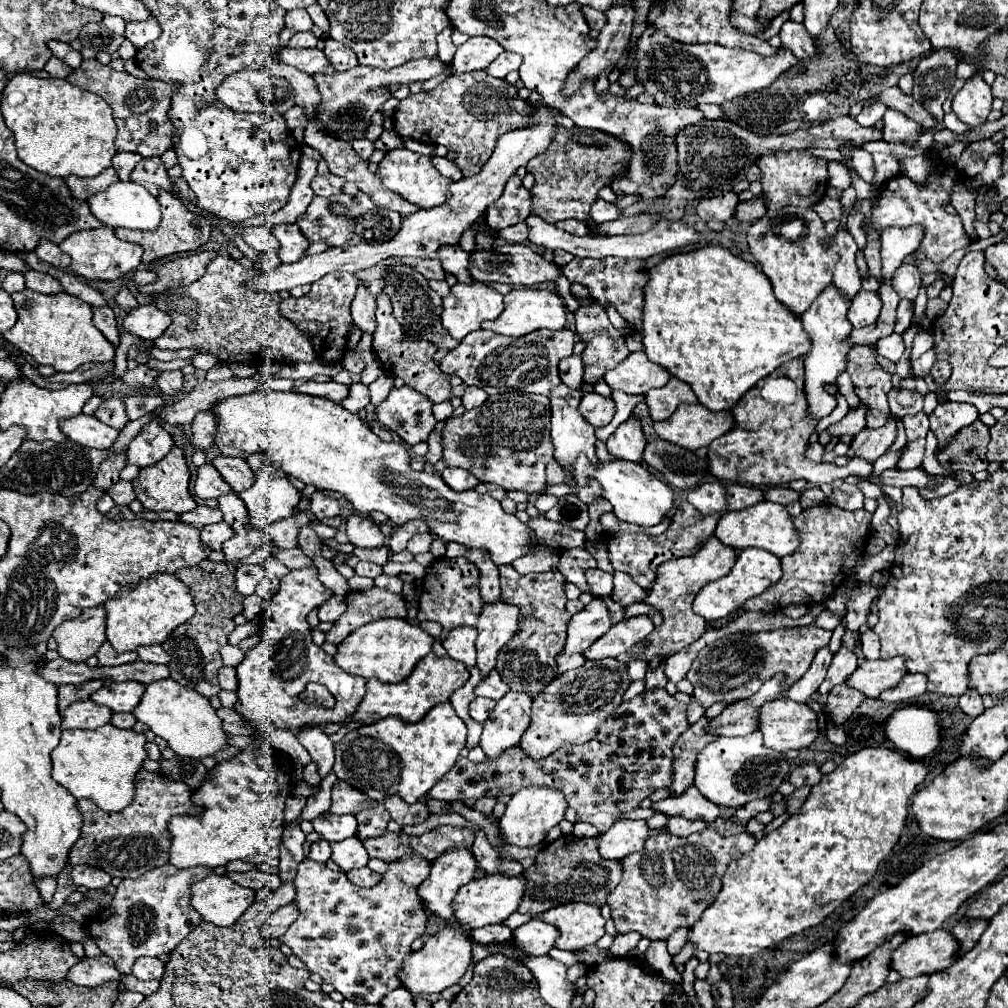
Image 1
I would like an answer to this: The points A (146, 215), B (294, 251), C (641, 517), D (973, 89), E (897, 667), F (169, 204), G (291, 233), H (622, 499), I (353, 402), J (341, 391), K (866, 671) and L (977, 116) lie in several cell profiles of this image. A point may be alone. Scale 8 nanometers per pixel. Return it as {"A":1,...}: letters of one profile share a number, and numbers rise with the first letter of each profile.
{"A":1,"B":2,"C":3,"D":4,"E":5,"F":6,"G":2,"H":3,"I":7,"J":8,"K":5,"L":4}

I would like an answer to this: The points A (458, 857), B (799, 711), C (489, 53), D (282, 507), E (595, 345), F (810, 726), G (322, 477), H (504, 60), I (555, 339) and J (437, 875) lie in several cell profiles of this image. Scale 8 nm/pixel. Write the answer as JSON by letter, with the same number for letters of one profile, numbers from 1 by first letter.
{"A":1,"B":2,"C":3,"D":4,"E":5,"F":2,"G":6,"H":7,"I":8,"J":1}

